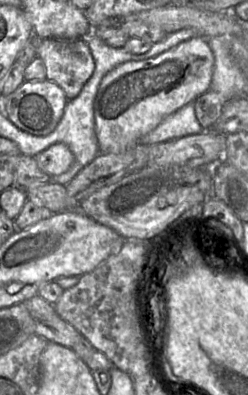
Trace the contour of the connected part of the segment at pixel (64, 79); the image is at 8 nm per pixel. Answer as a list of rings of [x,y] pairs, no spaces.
[[[44,38],[37,42],[37,56],[45,64],[46,79],[59,85],[67,100],[78,96],[95,69],[86,38]]]

